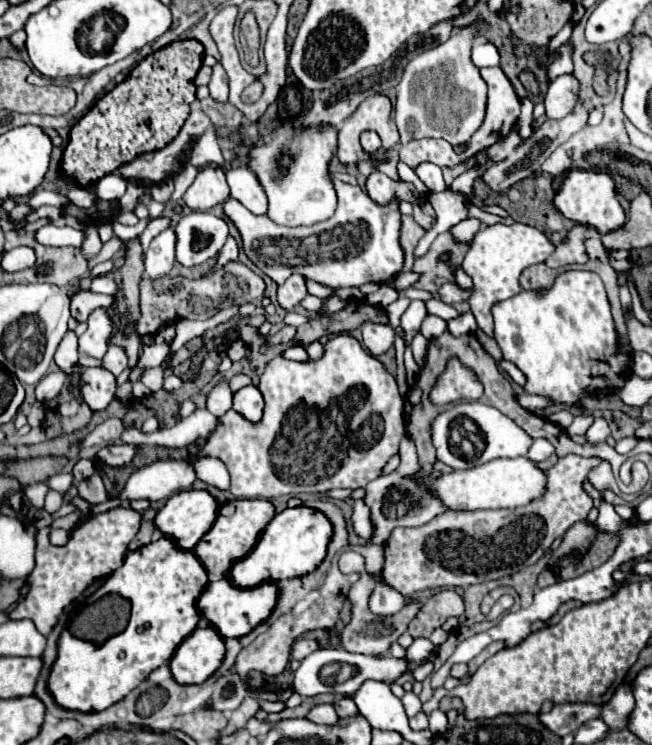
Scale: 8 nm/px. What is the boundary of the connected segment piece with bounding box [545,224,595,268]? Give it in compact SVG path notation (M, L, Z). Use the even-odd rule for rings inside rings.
M575 224L567 232L565 242L561 242L555 248L555 252L545 260L547 266L551 266L551 268L563 268L567 264L585 264L589 258L587 258L583 240L591 238L591 236L595 236L595 228L585 226L585 224Z

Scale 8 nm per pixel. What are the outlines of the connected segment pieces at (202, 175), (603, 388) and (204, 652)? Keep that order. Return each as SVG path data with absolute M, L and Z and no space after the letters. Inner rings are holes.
M203 166L191 188L185 192L183 202L199 212L213 208L229 198L229 186L225 172L219 166Z
M569 270L569 272L563 272L557 276L557 280L553 282L553 286L549 288L543 288L543 290L521 290L517 296L513 298L507 298L503 302L497 302L493 304L491 308L491 314L493 314L493 338L495 342L499 344L501 352L503 352L503 358L513 362L527 378L523 390L529 392L529 394L537 394L537 396L545 396L549 400L553 400L555 404L565 404L565 406L577 406L577 408L583 408L579 404L581 398L591 398L599 392L615 392L619 388L625 386L627 378L631 376L631 354L625 354L621 350L621 340L619 340L619 334L617 334L617 328L615 328L615 322L613 322L613 316L611 316L611 306L609 306L609 300L607 300L607 294L605 294L605 286L601 282L601 278L595 274L595 272L587 272L587 270Z
M211 626L197 628L173 654L169 666L179 684L205 682L225 658L225 640Z

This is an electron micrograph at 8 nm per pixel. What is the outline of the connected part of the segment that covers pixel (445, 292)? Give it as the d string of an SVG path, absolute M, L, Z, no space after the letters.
M445 282L441 284L441 298L443 302L447 304L455 304L455 302L463 302L463 300L469 300L469 296L473 294L473 288L471 290L465 290L461 288L457 282Z

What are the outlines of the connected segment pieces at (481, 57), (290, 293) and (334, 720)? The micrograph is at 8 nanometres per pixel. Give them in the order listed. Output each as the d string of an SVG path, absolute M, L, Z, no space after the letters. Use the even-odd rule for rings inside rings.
M485 38L477 40L477 44L473 46L473 56L471 58L473 58L473 64L479 66L479 68L497 66L499 60L501 60L499 50L495 48L495 44L491 44Z
M291 274L285 280L285 284L281 284L277 290L279 304L285 310L293 310L305 296L307 296L307 286L305 286L305 278L301 274Z
M317 704L309 716L307 716L311 722L317 722L317 724L329 724L329 726L335 726L339 724L339 716L335 712L335 708L331 704Z

